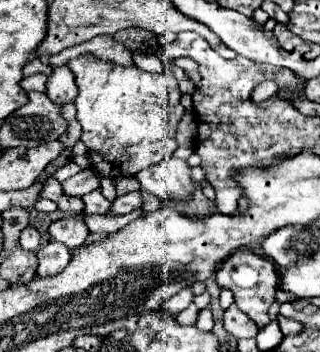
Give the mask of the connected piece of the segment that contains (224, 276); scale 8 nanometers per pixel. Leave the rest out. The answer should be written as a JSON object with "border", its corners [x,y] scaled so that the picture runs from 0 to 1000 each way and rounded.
{"border":[[[744,710],[744,722],[725,722],[719,733],[706,733],[706,744],[694,744],[688,767],[675,773],[675,807],[688,818],[713,818],[731,830],[738,869],[763,892],[775,892],[800,915],[806,932],[825,932],[844,915],[838,875],[844,875],[844,864],[863,858],[856,835],[863,835],[863,813],[869,813],[869,778],[844,739],[794,722],[788,710]]]}

